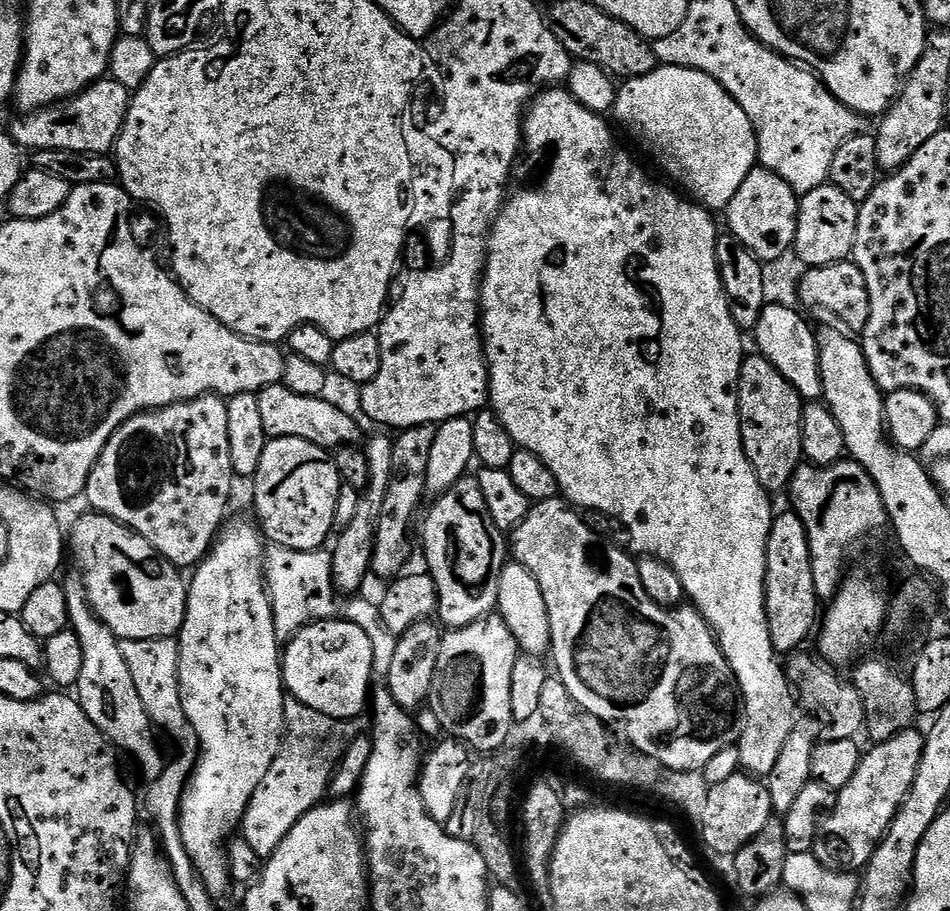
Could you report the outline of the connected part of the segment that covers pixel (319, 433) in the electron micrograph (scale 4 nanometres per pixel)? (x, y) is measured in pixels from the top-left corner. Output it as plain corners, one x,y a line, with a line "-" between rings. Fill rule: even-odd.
283,382
263,388
258,393
258,407
269,438
302,438
329,450
352,446
359,441
356,439
360,436
360,424
350,413
335,408
324,396
294,394
294,390
287,388

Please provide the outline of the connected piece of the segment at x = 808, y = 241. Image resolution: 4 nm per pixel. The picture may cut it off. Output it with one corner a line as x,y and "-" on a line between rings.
832,183
823,184
799,197
800,213
796,216
794,256
808,268
837,264
852,255
854,234
858,230
859,207

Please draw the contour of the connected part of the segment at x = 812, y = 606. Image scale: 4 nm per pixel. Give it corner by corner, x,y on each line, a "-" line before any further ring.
791,510
777,515
772,522
766,546
766,582
764,605
770,626
770,642
777,653
791,654
805,647
804,639
813,635
818,624
818,597
814,590
814,574
810,570
810,546
802,518

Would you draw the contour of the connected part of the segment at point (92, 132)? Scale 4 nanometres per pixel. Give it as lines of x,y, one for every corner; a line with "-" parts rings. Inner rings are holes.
111,78
97,80
85,92
79,92
70,100
21,115
21,120
10,124
12,139
21,149
32,148
36,152
61,148
75,152
111,153
124,128
132,98
133,93
122,86
122,82

